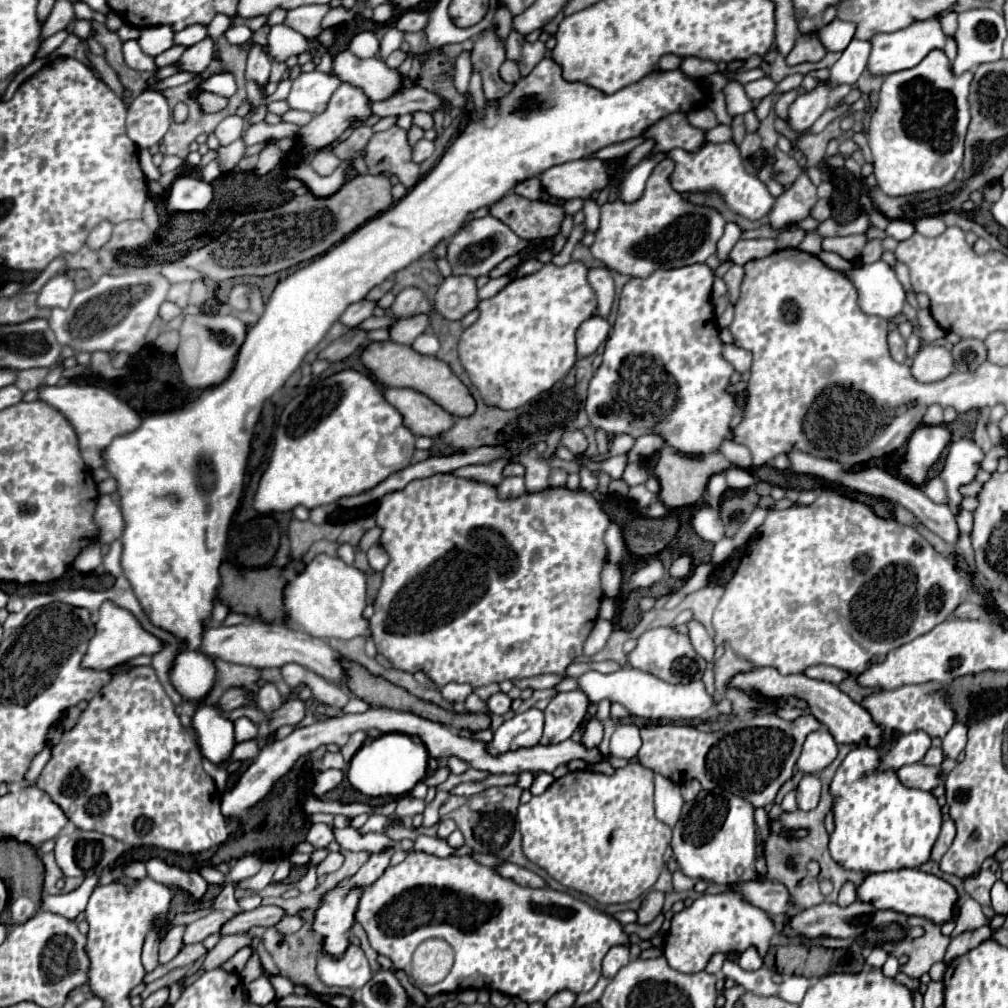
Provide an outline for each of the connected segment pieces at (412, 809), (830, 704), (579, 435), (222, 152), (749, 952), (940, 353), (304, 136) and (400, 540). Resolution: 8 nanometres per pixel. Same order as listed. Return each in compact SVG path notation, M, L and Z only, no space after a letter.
M405 796L397 802L397 808L395 808L395 814L399 818L413 818L417 814L423 814L425 810L425 800L419 800L419 798L413 798L413 796Z
M753 668L747 674L733 676L731 686L741 688L741 690L755 690L755 692L761 692L763 696L767 696L767 698L781 698L781 696L803 698L809 704L811 714L827 726L827 730L833 734L833 738L839 744L869 742L871 746L879 746L883 742L883 730L877 724L873 724L869 712L865 712L865 708L861 708L861 704L853 702L847 694L843 694L835 684L813 680L813 678L807 678L805 674L783 676L775 668Z
M575 430L575 432L567 432L563 434L563 440L561 440L563 446L567 446L573 454L583 454L587 450L587 438L581 430Z
M211 134L211 136L209 136L207 146L209 146L209 150L215 150L215 152L219 154L219 156L217 156L219 166L221 166L221 168L227 168L227 172L229 172L231 168L235 168L235 166L237 166L237 162L245 156L245 142L243 142L243 138L235 140L233 144L221 146L221 144L219 144L219 140Z
M747 948L741 956L739 956L739 966L743 970L759 970L763 966L761 956L757 954L757 948Z
M925 346L913 358L911 372L921 382L937 382L953 374L953 356L945 346Z
M341 84L329 100L329 106L323 114L313 116L313 120L299 128L297 136L301 142L311 144L313 148L321 148L337 140L355 118L371 116L369 98L351 84Z
M435 474L431 478L413 480L405 490L387 494L375 512L375 520L377 526L383 528L379 542L389 554L389 564L383 570L383 582L373 604L375 614L369 618L369 630L377 652L385 656L397 670L411 674L421 670L439 686L445 686L449 682L465 682L473 688L479 688L513 678L529 678L537 674L563 674L567 666L583 654L583 642L593 630L603 598L599 574L607 560L603 536L609 526L609 516L601 510L593 494L573 492L567 488L547 488L537 494L523 494L519 498L501 500L497 496L497 490L489 484L457 478L453 474Z

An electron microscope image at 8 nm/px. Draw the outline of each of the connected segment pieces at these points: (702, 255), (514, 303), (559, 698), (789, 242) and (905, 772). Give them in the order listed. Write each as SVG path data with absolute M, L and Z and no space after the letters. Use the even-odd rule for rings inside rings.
M663 160L655 166L643 198L633 204L621 200L601 206L601 226L595 234L591 254L609 270L645 278L655 270L671 270L705 262L717 252L717 240L723 236L725 220L719 212L689 204L669 184L673 162Z
M549 262L531 276L511 280L493 298L481 300L477 306L479 318L461 334L457 350L459 360L473 386L479 390L483 402L501 410L513 410L547 392L553 384L557 384L557 380L563 380L577 362L575 332L581 322L595 314L595 308L595 292L587 282L587 268L583 262L569 262L565 266ZM493 386L499 390L499 400L493 400Z
M579 690L555 694L545 708L545 730L539 744L559 744L571 738L571 734L587 714L587 706L589 700L585 700L585 694Z
M801 229L783 231L776 238L776 247L778 250L787 248L797 248L804 239L805 234L806 231Z
M921 762L917 764L909 764L903 766L901 770L897 770L899 780L909 786L909 788L919 788L919 790L933 790L939 784L943 784L943 776L939 772L939 768L935 766L925 766Z

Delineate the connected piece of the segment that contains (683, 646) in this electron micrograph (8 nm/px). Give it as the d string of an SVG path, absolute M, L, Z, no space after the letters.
M653 628L643 632L641 638L637 640L637 648L629 654L629 666L655 674L657 678L671 684L687 684L693 680L701 680L707 662L701 656L697 656L689 636L683 636L673 628Z

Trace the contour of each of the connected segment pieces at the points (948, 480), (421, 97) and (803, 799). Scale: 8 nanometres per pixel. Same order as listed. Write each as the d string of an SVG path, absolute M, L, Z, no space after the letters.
M969 438L955 440L949 446L945 466L939 474L939 478L945 482L947 490L947 506L953 508L953 514L959 514L963 494L959 492L961 486L971 484L975 480L975 474L979 472L979 464L983 460L983 450Z
M409 86L409 88L399 88L393 96L371 102L373 114L375 116L401 116L401 114L411 114L411 112L433 112L437 108L443 108L443 98L421 88L421 86Z
M805 774L797 786L797 804L801 810L813 810L819 802L821 786L819 778L813 774Z

